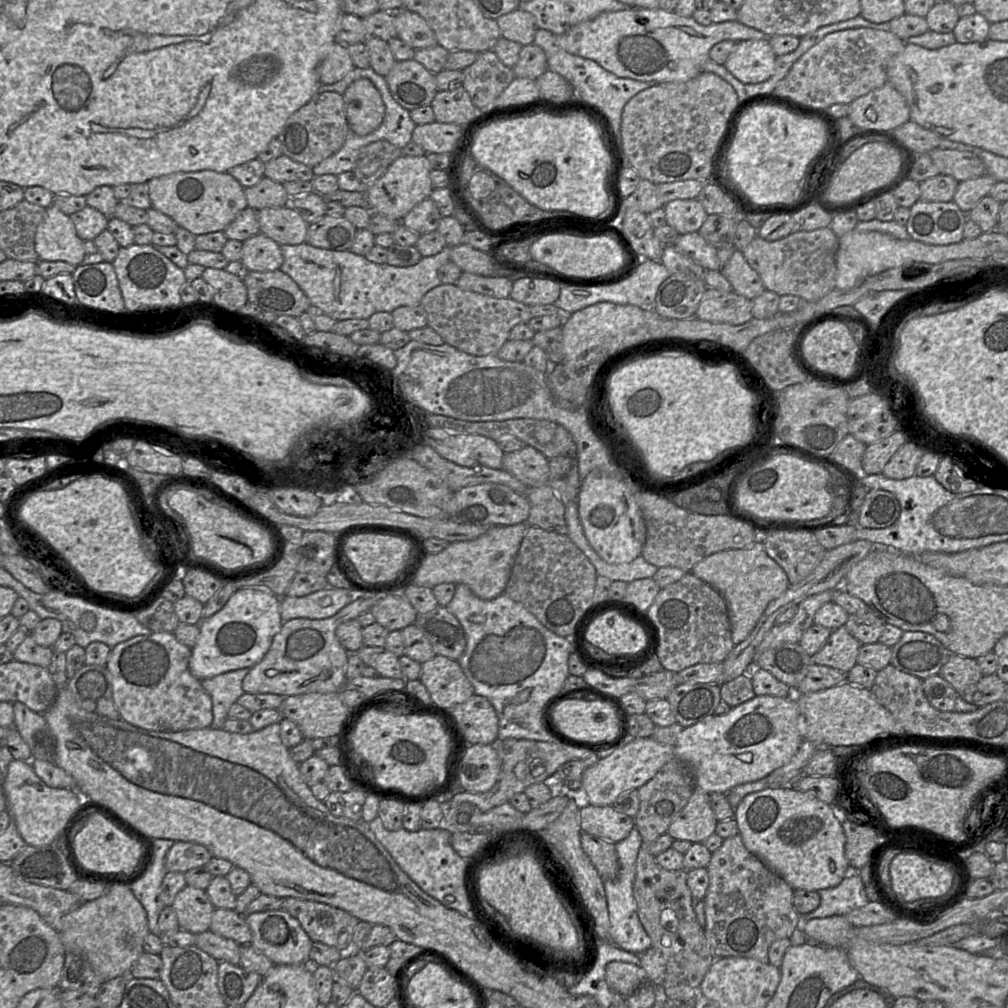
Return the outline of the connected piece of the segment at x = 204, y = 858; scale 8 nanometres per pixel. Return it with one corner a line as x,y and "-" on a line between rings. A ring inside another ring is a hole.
175,842
165,857
167,872
186,873
204,867
212,858
211,853
202,845
192,842

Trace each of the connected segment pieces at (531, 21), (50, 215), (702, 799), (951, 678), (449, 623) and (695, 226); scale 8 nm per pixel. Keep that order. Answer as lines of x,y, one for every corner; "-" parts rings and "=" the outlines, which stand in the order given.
516,9
496,19
500,37
517,42
522,46
533,44
537,30
535,17
524,10
=
56,205
46,208
45,216
35,234
35,251
39,260
64,261
74,266
82,264
85,257
84,241
78,236
70,216
64,214
=
694,790
686,806
670,825
667,834
674,840
703,843
716,831
718,820
709,803
709,794
=
952,653
948,661
942,666
939,676
948,681
958,692
976,684
983,673
976,659
=
444,606
417,614
414,624
429,640
436,655
459,660
466,649
465,631
454,614
=
675,199
664,205
666,224
679,234
697,232
708,214
702,204
695,199

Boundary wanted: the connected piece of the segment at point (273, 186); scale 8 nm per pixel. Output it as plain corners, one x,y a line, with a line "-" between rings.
263,177
256,185
245,188
248,206
260,211
269,207
283,207
291,198
285,191
283,183

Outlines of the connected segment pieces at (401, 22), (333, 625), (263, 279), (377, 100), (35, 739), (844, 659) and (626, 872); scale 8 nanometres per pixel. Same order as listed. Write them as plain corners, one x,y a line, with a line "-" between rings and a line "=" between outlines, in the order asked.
405,10
394,18
397,37
414,49
429,48
438,44
434,31
416,12
=
388,592
383,593
363,593
363,595
356,597
353,601
348,603
346,606
344,606
341,610
339,610
335,615
325,618
325,619
308,619
308,618
294,618
288,621
285,621
282,623
281,629
279,632
274,636
272,643
264,655
264,657
256,663
254,666
252,666
248,672
248,674
244,677
242,681
242,689
245,693
272,693
277,694
281,696
291,696
291,695
298,695
302,693
311,693
311,692
318,692
318,693
329,693
329,692
340,692
346,682
346,667
347,667
347,661
349,657
349,652
346,651
346,649
341,645
339,640
336,637
336,628
343,622
356,619
359,615
362,613
369,611
370,608
381,598
383,595
389,594
=
280,269
274,271
249,271
244,279
248,301
258,305
262,311
269,311
276,316
288,315
299,318
307,311
310,301
296,282
=
360,78
349,85
343,94
349,128
358,136
375,131
383,122
385,105
375,85
=
13,702
14,725
29,746
33,759
53,762
56,754
56,740
44,715
28,708
21,702
=
843,625
832,631
822,648
812,657
813,663
848,673
857,664
861,646
=
636,827
622,841
615,844
619,859
619,873
614,879
604,880
608,914
610,919
610,941
627,952
641,954
652,947
652,940
645,931
638,917
638,910
633,894
633,885
636,876
636,861
642,837

